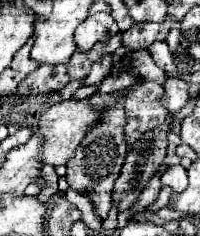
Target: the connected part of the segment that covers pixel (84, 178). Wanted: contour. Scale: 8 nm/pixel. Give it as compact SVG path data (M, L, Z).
M125 96L115 106L105 108L105 112L101 114L101 122L95 124L87 132L83 142L77 146L73 160L67 162L65 178L69 182L69 188L87 196L93 202L95 214L99 216L99 220L105 220L111 210L111 192L113 192L115 180L117 180L121 166L125 162L125 156L127 156L127 144L125 144L125 134L123 134L123 126L125 126L123 102L125 102Z

